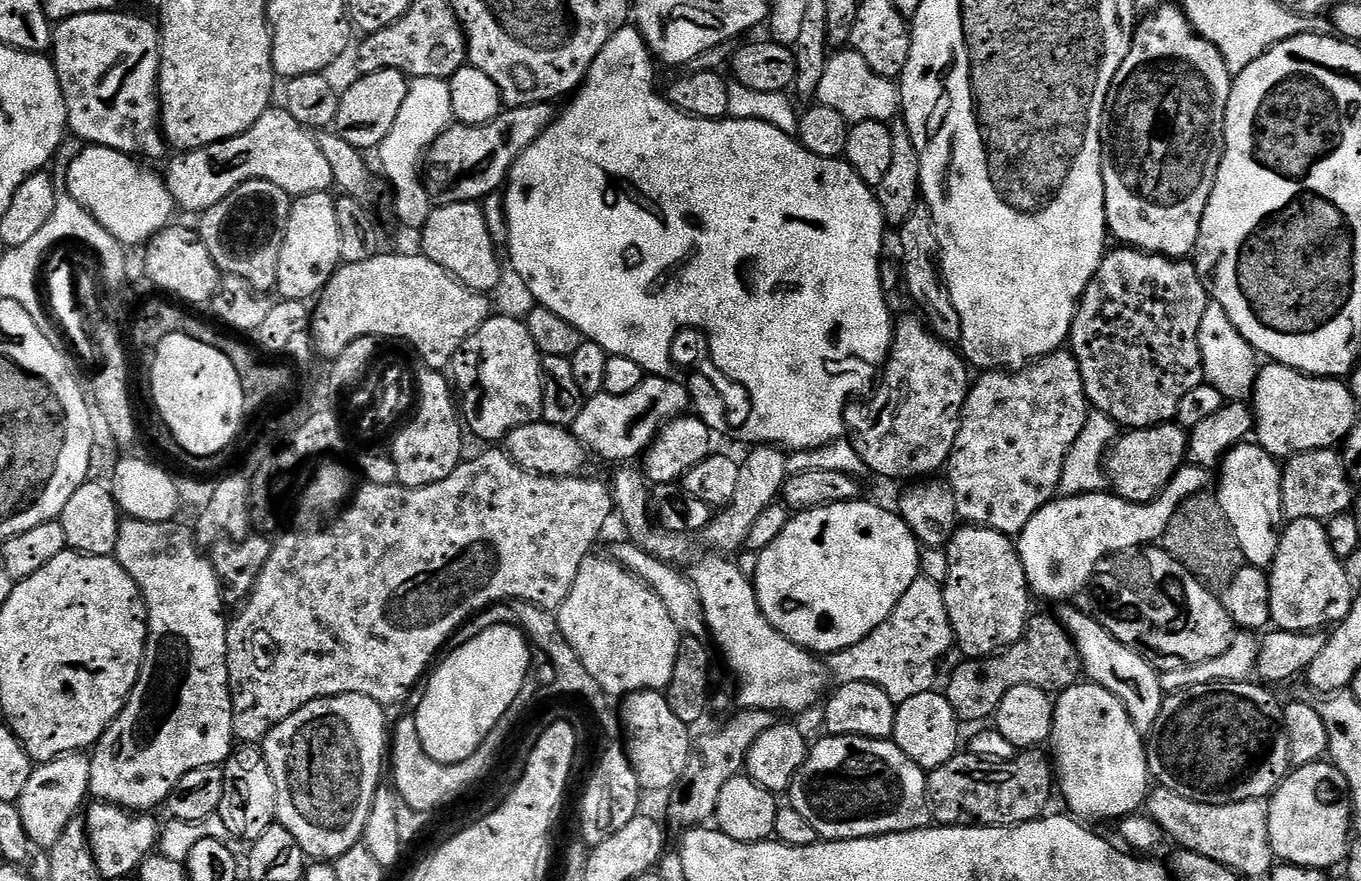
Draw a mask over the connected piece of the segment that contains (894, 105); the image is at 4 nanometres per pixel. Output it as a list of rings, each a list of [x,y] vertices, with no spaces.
[[[836,50],[829,55],[822,83],[818,85],[816,100],[822,106],[830,106],[849,125],[862,122],[882,122],[888,124],[901,115],[900,90],[895,79],[870,70],[866,58],[851,50]]]

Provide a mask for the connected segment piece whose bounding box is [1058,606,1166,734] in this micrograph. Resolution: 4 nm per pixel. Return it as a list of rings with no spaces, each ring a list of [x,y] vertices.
[[[1072,606],[1061,607],[1064,609],[1058,612],[1058,619],[1078,650],[1083,675],[1091,683],[1110,690],[1110,694],[1120,699],[1122,706],[1126,706],[1126,714],[1130,714],[1134,726],[1141,734],[1151,732],[1154,722],[1158,722],[1158,714],[1166,695],[1160,685],[1160,673],[1130,646],[1118,642],[1118,638],[1107,632],[1095,615],[1087,616],[1076,608],[1068,607]]]

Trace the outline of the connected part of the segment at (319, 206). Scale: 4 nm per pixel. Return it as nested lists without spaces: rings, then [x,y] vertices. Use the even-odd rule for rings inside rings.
[[[315,192],[295,197],[292,201],[276,275],[275,291],[280,292],[278,296],[281,301],[308,302],[319,297],[330,282],[330,278],[336,273],[336,269],[341,267],[336,200],[330,197],[328,192]]]

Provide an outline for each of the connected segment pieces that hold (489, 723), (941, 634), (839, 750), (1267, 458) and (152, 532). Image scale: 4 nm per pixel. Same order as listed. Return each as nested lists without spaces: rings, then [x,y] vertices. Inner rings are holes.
[[[493,622],[486,630],[470,638],[470,642],[452,648],[449,656],[440,665],[435,665],[436,673],[434,668],[427,677],[429,680],[424,688],[424,697],[414,709],[414,715],[418,726],[418,738],[422,738],[422,750],[426,750],[426,754],[430,754],[434,762],[457,764],[468,760],[470,754],[474,754],[474,750],[482,746],[484,739],[492,735],[494,726],[498,726],[498,718],[502,718],[502,714],[510,710],[510,702],[518,698],[518,690],[522,690],[524,684],[529,683],[528,667],[532,664],[533,649],[523,631],[515,623],[507,623]]]
[[[926,576],[916,577],[882,626],[862,638],[862,642],[827,657],[827,671],[837,685],[870,682],[886,690],[896,704],[906,702],[906,698],[914,698],[914,694],[933,691],[936,667],[948,651],[953,651],[954,637],[952,623],[946,614],[943,587],[937,581],[935,584],[927,580]]]
[[[825,735],[823,739],[809,747],[806,762],[796,771],[790,789],[790,797],[792,796],[790,806],[794,810],[798,810],[798,814],[802,814],[802,818],[806,818],[806,822],[810,822],[810,826],[814,826],[817,837],[824,840],[861,840],[867,836],[889,836],[895,832],[913,832],[919,828],[929,827],[930,805],[928,802],[928,777],[925,769],[920,768],[914,762],[910,762],[910,758],[906,758],[906,754],[902,754],[902,750],[895,742],[891,739],[871,740],[865,736]]]
[[[1245,442],[1229,450],[1219,465],[1220,492],[1218,499],[1234,534],[1242,546],[1245,561],[1251,567],[1271,569],[1278,554],[1284,511],[1282,510],[1281,465],[1255,442]]]
[[[124,518],[120,521],[118,530],[118,542],[116,543],[115,557],[126,574],[134,578],[134,582],[140,591],[140,597],[144,600],[144,609],[148,611],[148,641],[144,647],[144,661],[138,674],[138,682],[134,690],[124,703],[124,708],[118,714],[118,718],[102,734],[102,738],[94,745],[94,751],[90,756],[90,786],[89,793],[97,801],[106,804],[116,804],[119,808],[126,808],[130,812],[141,814],[151,813],[165,803],[169,794],[174,790],[178,778],[190,770],[198,770],[202,766],[211,764],[220,766],[232,755],[234,751],[234,737],[232,735],[232,692],[228,688],[228,626],[229,621],[224,620],[223,612],[226,611],[224,597],[220,591],[220,583],[216,577],[216,571],[212,568],[211,559],[196,543],[196,537],[191,527],[183,528],[179,522],[173,521],[140,521]]]

